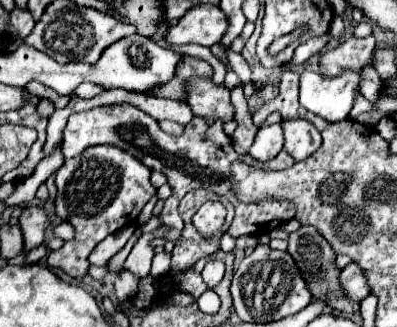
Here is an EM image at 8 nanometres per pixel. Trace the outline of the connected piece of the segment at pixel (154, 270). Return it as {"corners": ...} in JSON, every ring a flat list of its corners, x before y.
{"corners":[[165,251,155,254,152,260,150,275,158,280,160,276,162,277,170,271,170,263,171,254,168,254]]}

